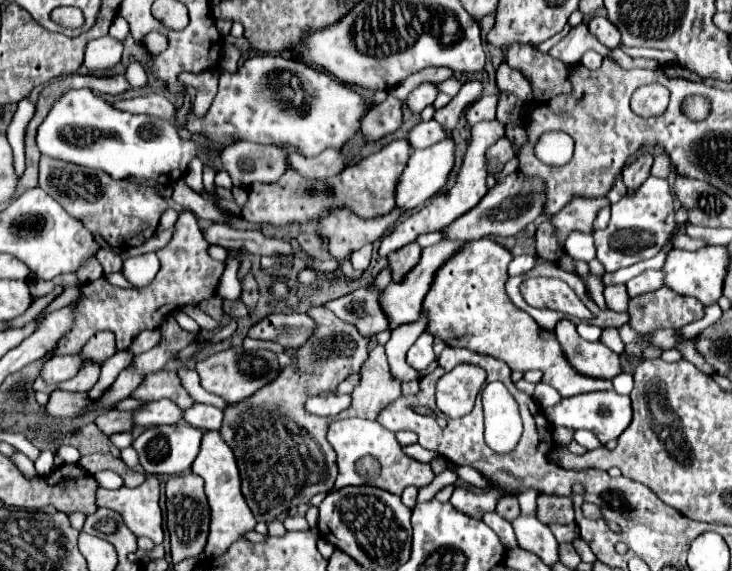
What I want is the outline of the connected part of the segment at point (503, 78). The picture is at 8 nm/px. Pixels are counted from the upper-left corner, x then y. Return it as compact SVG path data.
M502 62L498 66L495 78L500 92L510 92L520 96L524 102L532 102L532 98L534 98L532 86L526 78L522 78L520 72L510 68L506 62Z

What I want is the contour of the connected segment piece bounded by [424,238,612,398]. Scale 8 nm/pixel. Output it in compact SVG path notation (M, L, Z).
M490 238L474 240L464 254L456 254L448 266L442 266L436 272L436 282L432 282L428 298L424 298L424 310L430 320L426 330L432 330L432 334L440 336L448 346L460 346L498 358L506 362L510 370L540 370L542 382L556 388L564 398L584 392L610 390L610 380L580 374L566 360L556 334L542 330L532 316L512 304L504 290L508 280L506 268L512 258L514 256L508 248Z

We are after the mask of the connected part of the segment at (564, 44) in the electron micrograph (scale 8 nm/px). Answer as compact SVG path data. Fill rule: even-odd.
M582 22L578 26L574 26L570 30L570 34L566 38L562 38L556 46L550 48L550 56L566 62L566 64L576 64L580 62L580 58L588 52L588 50L596 50L602 56L608 56L608 48L604 44L600 44L600 40L588 30L588 24Z

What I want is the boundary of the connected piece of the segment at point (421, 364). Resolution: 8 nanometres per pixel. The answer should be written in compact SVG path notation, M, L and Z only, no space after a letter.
M424 332L416 342L414 346L408 350L408 364L414 368L414 370L424 370L434 358L434 350L432 350L432 344L434 344L434 338L430 332Z

